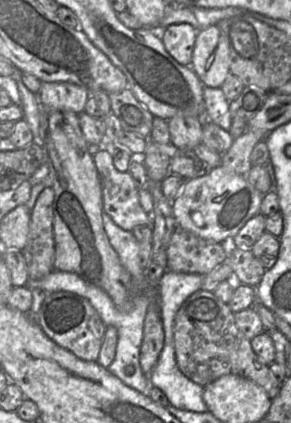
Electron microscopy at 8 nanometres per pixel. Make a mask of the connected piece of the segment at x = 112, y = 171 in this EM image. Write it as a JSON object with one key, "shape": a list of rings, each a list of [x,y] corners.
{"shape":[[[105,145],[93,154],[102,188],[103,211],[113,222],[126,231],[136,226],[152,227],[153,220],[140,205],[139,189],[131,174],[119,172],[110,153],[110,145]]]}

